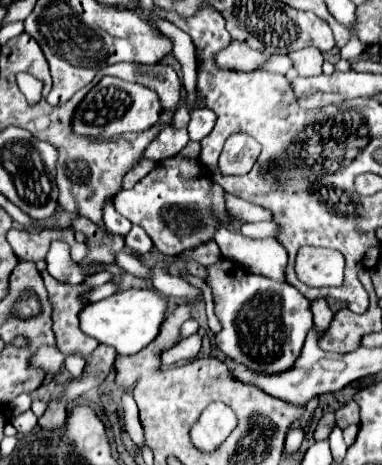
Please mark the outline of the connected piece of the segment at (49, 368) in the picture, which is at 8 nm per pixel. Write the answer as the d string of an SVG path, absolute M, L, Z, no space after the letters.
M42 345L42 347L36 349L30 365L34 369L40 369L46 375L46 381L50 381L50 379L56 379L62 373L64 355L54 345Z

